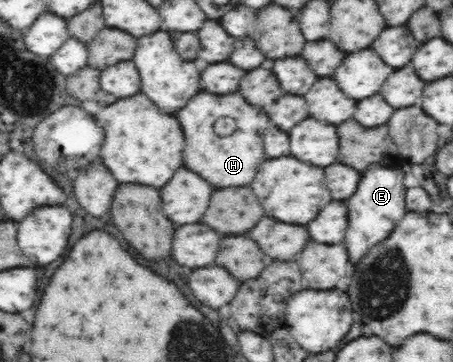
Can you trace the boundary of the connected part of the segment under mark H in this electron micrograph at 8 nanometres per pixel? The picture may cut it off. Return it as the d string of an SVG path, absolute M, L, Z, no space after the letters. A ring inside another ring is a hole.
M199 92L175 116L183 128L185 142L187 142L185 152L183 152L185 168L197 172L199 176L203 176L209 184L217 188L245 186L253 180L259 164L265 160L263 134L269 126L269 118L261 108L247 104L243 96L237 92L227 94L227 96ZM221 118L227 118L225 132L217 132L217 126L215 126L217 120ZM229 130L231 134L227 134Z

